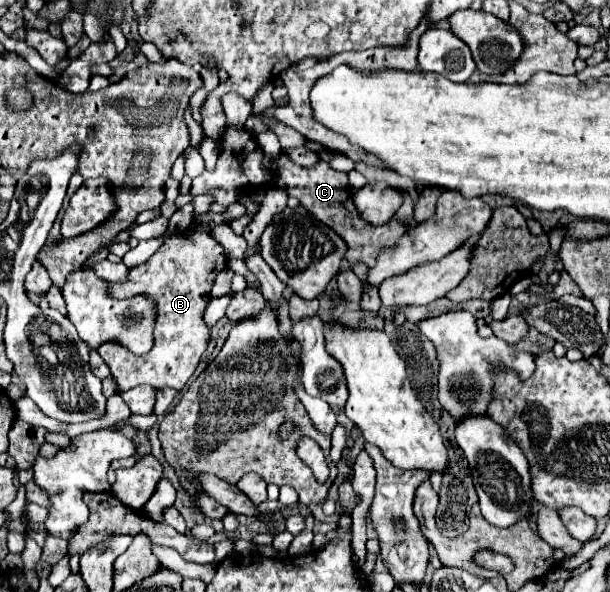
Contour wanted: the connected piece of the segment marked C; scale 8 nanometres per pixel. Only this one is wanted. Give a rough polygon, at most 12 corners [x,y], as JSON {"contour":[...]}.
{"contour":[[281,155],[273,169],[327,227],[347,241],[345,261],[375,265],[405,225],[375,227],[353,205],[347,173]]}

